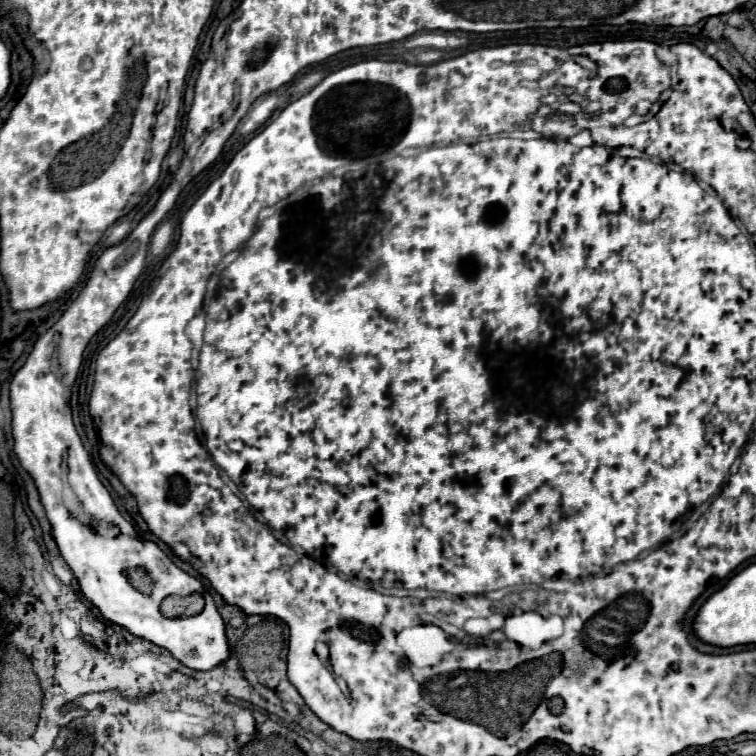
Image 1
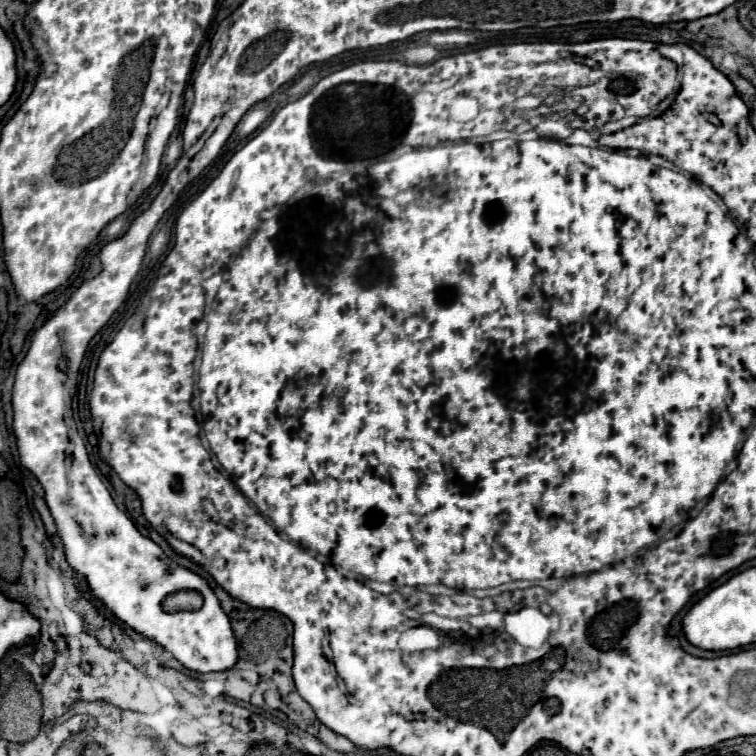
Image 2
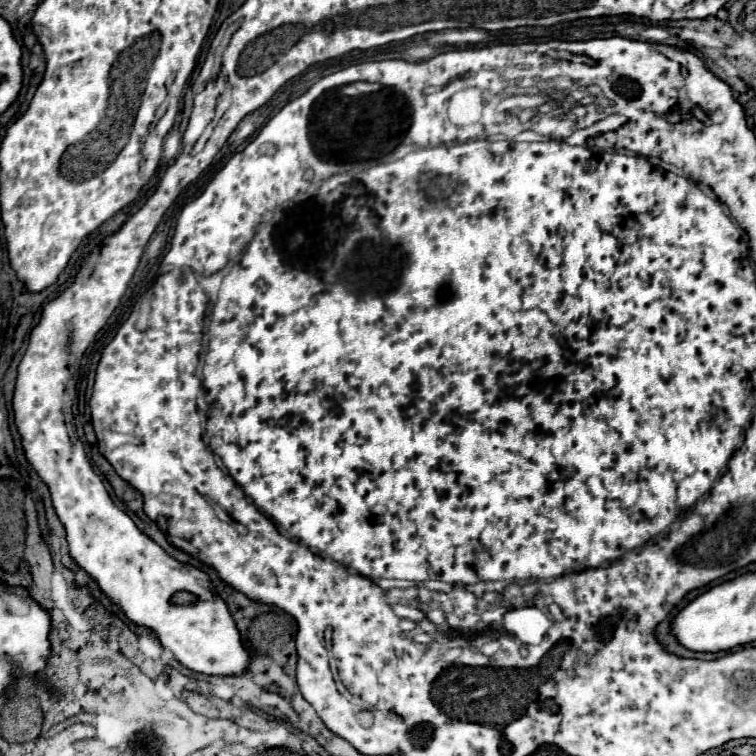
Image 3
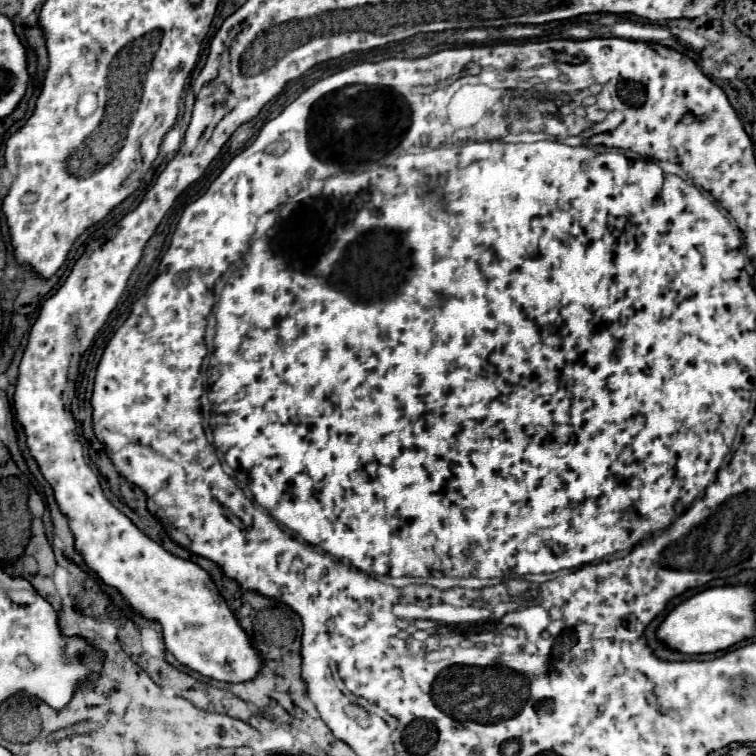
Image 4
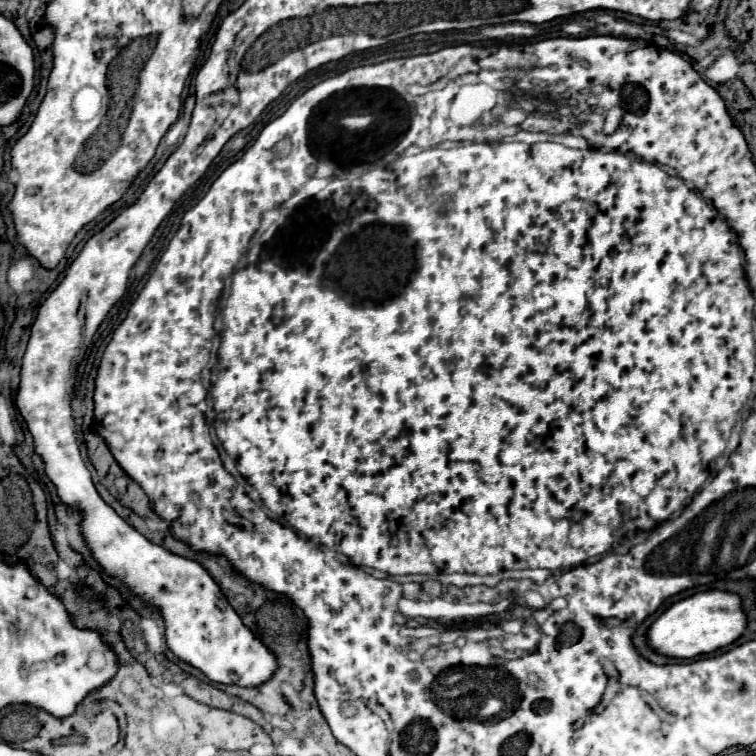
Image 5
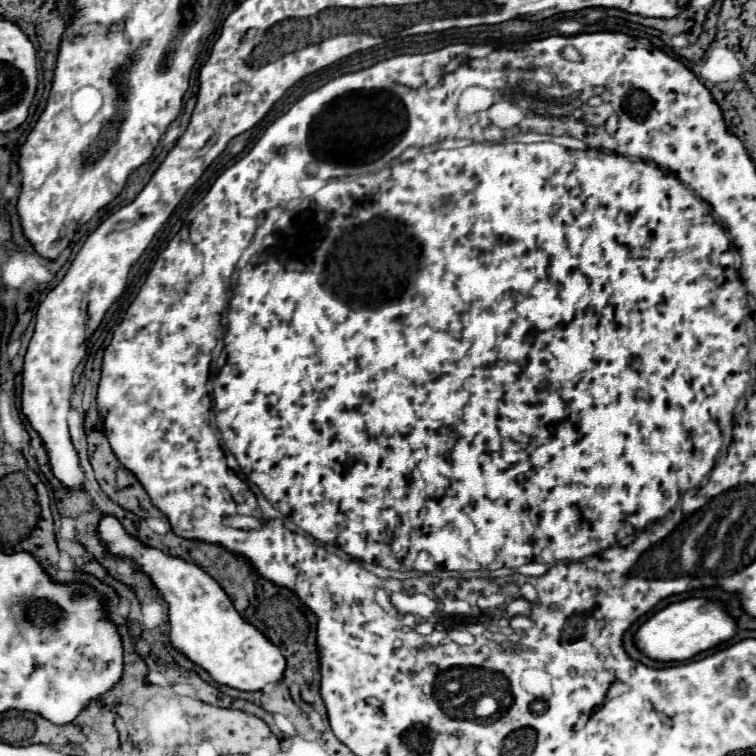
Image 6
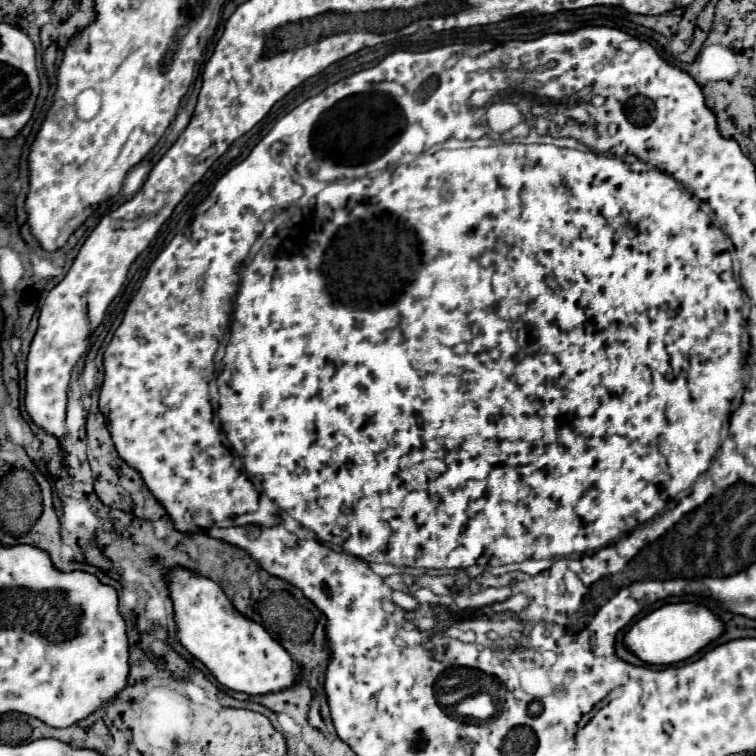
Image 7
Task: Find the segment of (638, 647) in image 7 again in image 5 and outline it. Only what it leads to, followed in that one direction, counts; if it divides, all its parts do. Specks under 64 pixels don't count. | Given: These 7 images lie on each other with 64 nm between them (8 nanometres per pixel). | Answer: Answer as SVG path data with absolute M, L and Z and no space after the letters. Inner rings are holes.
M720 590L698 592L664 610L646 630L646 640L656 654L670 658L694 658L724 648L740 638L746 628L746 616L740 608L740 596Z

